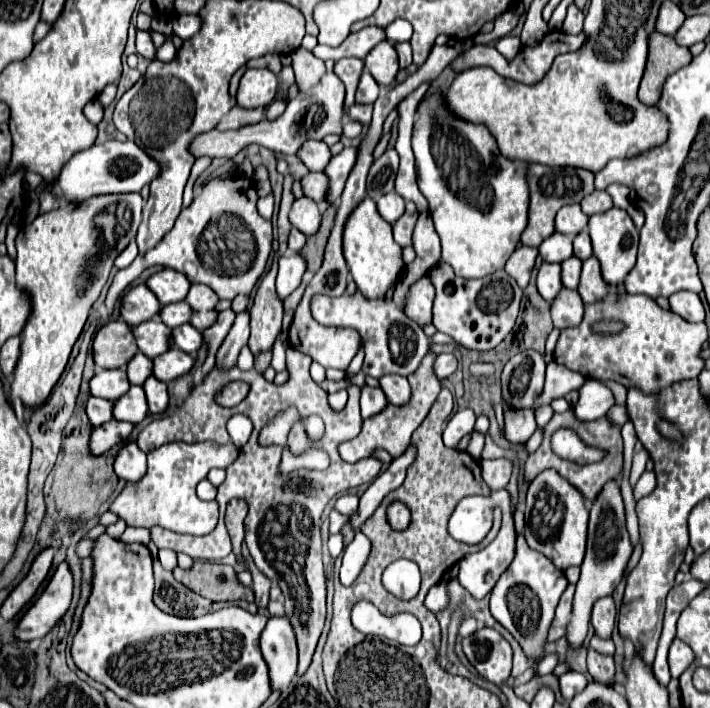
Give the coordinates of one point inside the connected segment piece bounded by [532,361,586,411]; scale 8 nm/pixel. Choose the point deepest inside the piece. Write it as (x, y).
(559, 380)

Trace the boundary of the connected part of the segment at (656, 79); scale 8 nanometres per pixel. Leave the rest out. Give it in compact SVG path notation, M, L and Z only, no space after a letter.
M654 31L650 39L646 73L642 77L640 91L638 91L640 101L646 105L658 105L664 79L670 77L680 67L688 65L690 61L692 61L692 55L688 47L680 47L674 37Z

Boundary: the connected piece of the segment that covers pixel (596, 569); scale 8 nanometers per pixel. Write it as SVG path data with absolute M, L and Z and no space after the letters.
M610 479L602 491L596 495L596 499L590 505L590 523L588 523L588 547L584 563L580 565L580 581L576 583L576 595L574 595L574 611L572 619L568 623L568 643L570 647L580 647L588 633L590 623L590 609L592 603L604 595L612 595L616 585L622 581L624 571L628 567L628 561L632 557L632 543L626 529L626 517L624 517L624 501L620 493L618 479Z

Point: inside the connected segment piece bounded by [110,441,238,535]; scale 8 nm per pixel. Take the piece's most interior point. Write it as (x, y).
(165, 497)

